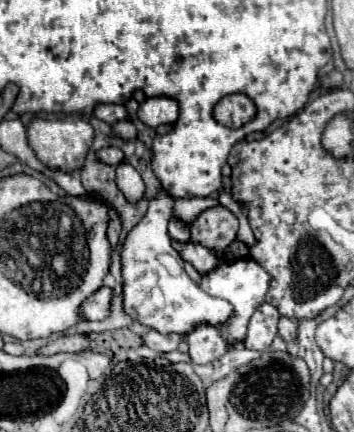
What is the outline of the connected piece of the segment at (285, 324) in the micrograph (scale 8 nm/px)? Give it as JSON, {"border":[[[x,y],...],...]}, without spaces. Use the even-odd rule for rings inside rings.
{"border":[[[281,318],[279,320],[279,336],[289,342],[297,336],[297,320],[291,320],[291,318]]]}

